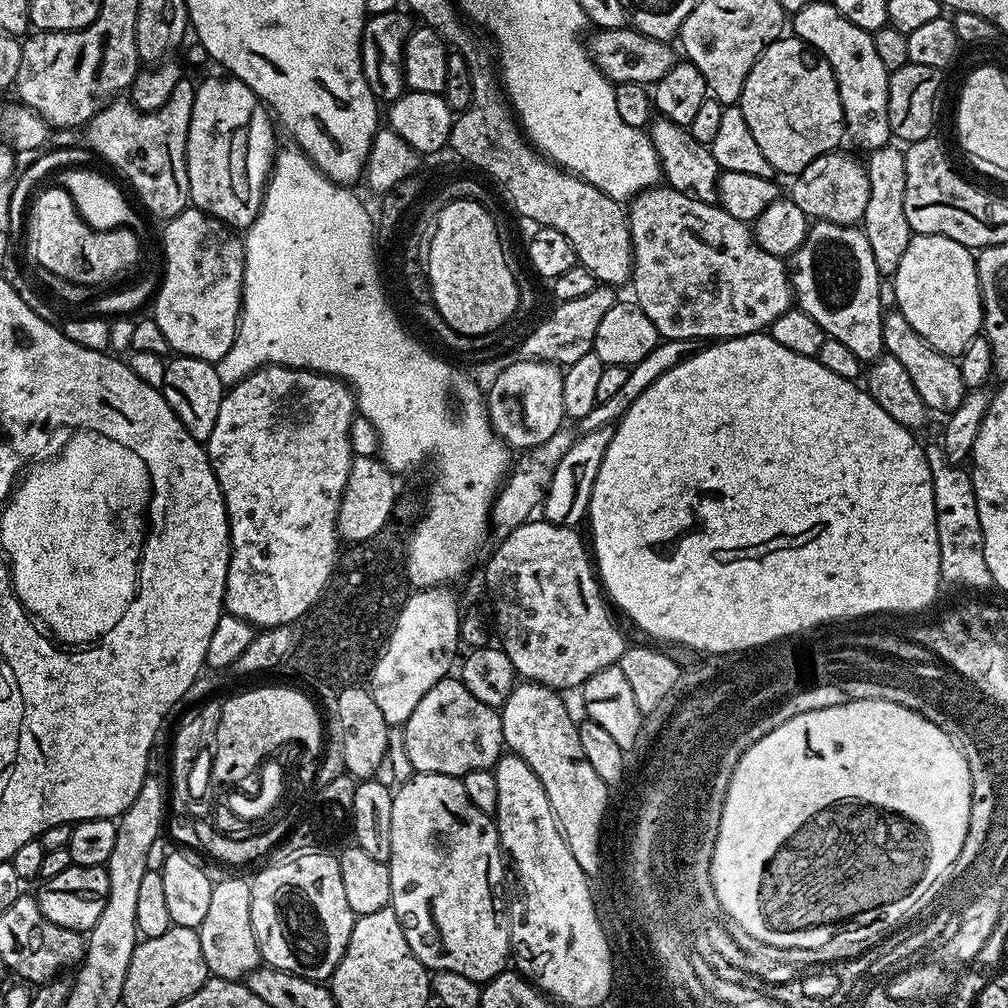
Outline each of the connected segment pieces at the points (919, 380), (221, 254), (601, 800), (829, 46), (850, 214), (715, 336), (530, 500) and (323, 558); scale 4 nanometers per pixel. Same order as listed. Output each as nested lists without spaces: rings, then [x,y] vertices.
[[[898,310],[885,311],[882,318],[882,342],[885,353],[898,358],[906,374],[910,374],[910,382],[914,382],[914,390],[922,394],[922,402],[926,402],[929,413],[947,414],[962,406],[966,389],[959,363],[953,357],[934,350],[934,346],[930,346],[930,342],[926,342],[922,334],[918,334],[918,330],[914,330],[914,326],[910,326],[910,322],[906,322]]]
[[[191,206],[184,208],[181,212],[178,213],[176,217],[172,220],[167,221],[163,225],[164,227],[164,276],[162,272],[162,279],[159,281],[158,284],[158,291],[154,297],[154,305],[156,304],[156,312],[154,312],[154,318],[158,322],[158,330],[162,330],[162,334],[166,334],[166,342],[168,343],[169,349],[173,353],[182,355],[182,356],[189,356],[190,358],[202,358],[203,360],[210,360],[213,362],[220,362],[223,361],[224,355],[226,354],[226,350],[230,350],[230,346],[234,346],[234,338],[236,337],[236,329],[240,327],[240,310],[242,307],[242,294],[244,293],[244,242],[243,239],[235,231],[229,230],[224,223],[220,220],[216,220],[212,216],[207,216],[204,211],[200,208],[193,208]]]
[[[517,683],[504,707],[499,709],[504,747],[509,753],[521,756],[526,766],[530,766],[530,770],[538,774],[538,782],[542,782],[542,790],[546,790],[546,798],[550,798],[550,806],[556,815],[560,832],[566,838],[566,846],[570,846],[570,854],[574,854],[574,859],[584,872],[593,874],[597,869],[596,824],[603,827],[606,823],[610,788],[602,782],[602,778],[598,778],[594,766],[590,766],[590,758],[586,758],[582,742],[578,738],[577,721],[572,721],[572,716],[560,696],[563,695],[557,689],[548,688],[545,684]]]
[[[835,3],[802,6],[790,20],[791,31],[799,40],[819,52],[820,57],[830,66],[836,79],[838,94],[844,107],[844,131],[847,139],[853,140],[865,153],[889,147],[893,139],[888,117],[888,78],[890,73],[882,66],[874,51],[872,33],[858,30],[854,22],[838,14]]]
[[[845,150],[819,155],[791,184],[790,198],[812,220],[826,220],[839,224],[857,225],[865,214],[870,196],[870,180],[867,165]]]
[[[657,186],[632,197],[626,211],[632,239],[630,288],[636,291],[634,302],[654,322],[663,339],[719,342],[749,336],[771,329],[774,318],[793,307],[792,281],[785,261],[766,254],[758,246],[753,229],[743,220],[730,218],[724,208]]]
[[[561,430],[546,442],[542,442],[536,448],[527,449],[520,461],[511,465],[510,471],[500,490],[496,494],[496,500],[492,503],[492,514],[490,517],[490,532],[497,541],[505,540],[518,526],[522,526],[527,520],[533,519],[532,512],[544,503],[545,493],[551,486],[551,478],[558,462],[561,461],[566,450],[570,449],[574,439],[573,433]]]
[[[270,364],[267,368],[259,368],[252,372],[242,382],[231,385],[222,398],[222,406],[218,406],[218,422],[214,422],[214,431],[206,441],[208,461],[212,463],[214,474],[218,478],[218,486],[226,502],[226,514],[230,526],[232,549],[230,550],[230,566],[226,570],[226,594],[224,595],[224,611],[229,616],[242,618],[247,624],[257,629],[282,628],[295,625],[295,620],[307,617],[320,600],[336,570],[338,553],[342,544],[336,531],[338,506],[346,486],[346,478],[352,465],[352,447],[350,446],[350,422],[357,415],[356,398],[352,389],[342,380],[327,376],[324,372],[311,372],[305,368],[287,368]]]

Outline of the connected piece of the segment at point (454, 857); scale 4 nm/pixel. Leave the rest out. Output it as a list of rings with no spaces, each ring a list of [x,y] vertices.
[[[417,772],[409,775],[409,777],[409,780],[400,789],[398,787],[395,789],[392,797],[392,801],[394,802],[394,811],[390,817],[390,854],[392,857],[388,859],[387,863],[388,869],[390,870],[390,890],[392,891],[392,902],[390,906],[394,910],[394,914],[398,914],[398,922],[402,922],[402,934],[406,934],[406,942],[410,942],[410,950],[414,950],[418,962],[422,962],[425,968],[432,972],[454,970],[454,974],[463,974],[465,978],[487,982],[499,975],[500,972],[505,971],[510,964],[510,924],[508,928],[508,920],[504,917],[504,864],[506,868],[506,860],[502,855],[502,849],[500,847],[500,835],[496,833],[495,819],[489,813],[478,810],[478,806],[474,806],[474,802],[470,802],[470,798],[466,798],[463,779],[455,776],[447,776],[446,774],[430,774],[429,772]]]

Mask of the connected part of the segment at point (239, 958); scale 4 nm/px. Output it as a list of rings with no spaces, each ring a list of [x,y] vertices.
[[[232,876],[229,880],[217,879],[212,886],[210,906],[206,918],[199,926],[202,942],[202,958],[206,958],[209,973],[218,980],[243,981],[262,961],[258,942],[254,938],[254,926],[250,918],[250,898],[252,886],[247,879]]]

